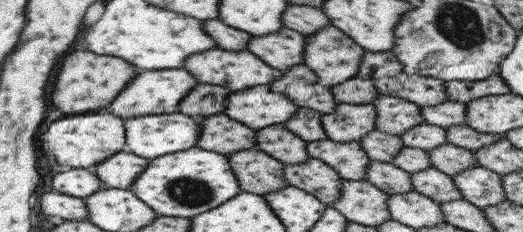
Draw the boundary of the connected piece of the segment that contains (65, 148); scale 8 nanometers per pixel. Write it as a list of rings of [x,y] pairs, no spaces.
[[[82,113],[82,115],[70,115],[62,117],[50,125],[44,127],[40,137],[40,149],[44,155],[52,155],[56,163],[68,165],[69,168],[91,169],[96,163],[104,161],[106,157],[124,150],[124,127],[122,119],[114,117],[110,113],[106,115],[94,115],[94,113]]]

